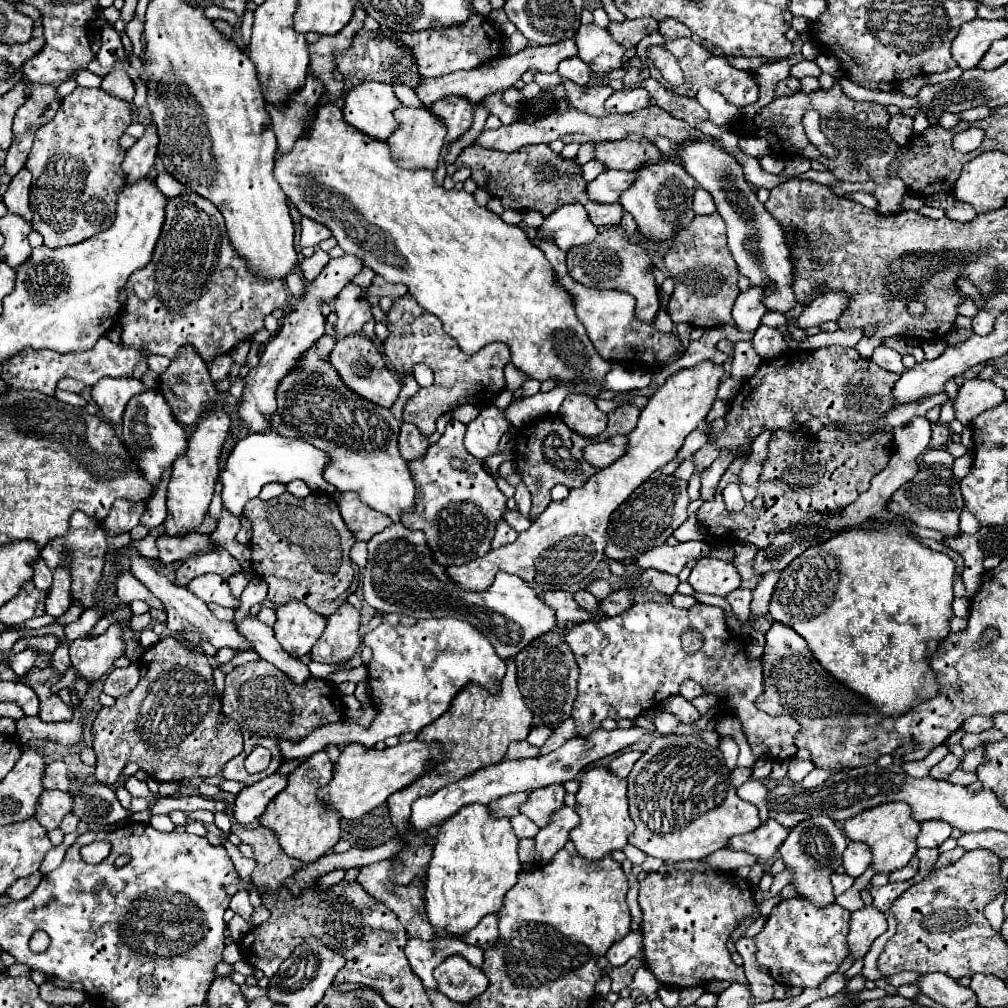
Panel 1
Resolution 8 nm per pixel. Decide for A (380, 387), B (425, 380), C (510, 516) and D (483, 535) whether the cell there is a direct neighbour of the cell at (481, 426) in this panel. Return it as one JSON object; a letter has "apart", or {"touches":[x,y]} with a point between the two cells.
{"A":"apart","B":"apart","C":"apart","D":{"touches":[466,448]}}

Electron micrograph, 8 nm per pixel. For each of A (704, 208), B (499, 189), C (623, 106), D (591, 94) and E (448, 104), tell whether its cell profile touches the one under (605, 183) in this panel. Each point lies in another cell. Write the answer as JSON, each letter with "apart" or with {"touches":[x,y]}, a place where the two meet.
{"A":"apart","B":{"touches":[595,200]},"C":"apart","D":"apart","E":"apart"}

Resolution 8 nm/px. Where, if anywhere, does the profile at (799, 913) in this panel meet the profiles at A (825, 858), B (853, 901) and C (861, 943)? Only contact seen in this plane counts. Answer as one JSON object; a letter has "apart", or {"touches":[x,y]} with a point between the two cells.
{"A":{"touches":[814,902]},"B":{"touches":[842,906]},"C":{"touches":[848,934]}}

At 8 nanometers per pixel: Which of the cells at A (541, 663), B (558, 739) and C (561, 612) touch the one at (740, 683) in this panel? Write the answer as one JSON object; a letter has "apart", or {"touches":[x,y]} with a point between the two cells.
{"A":{"touches":[578,667]},"B":{"touches":[576,724]},"C":{"touches":[579,622]}}

